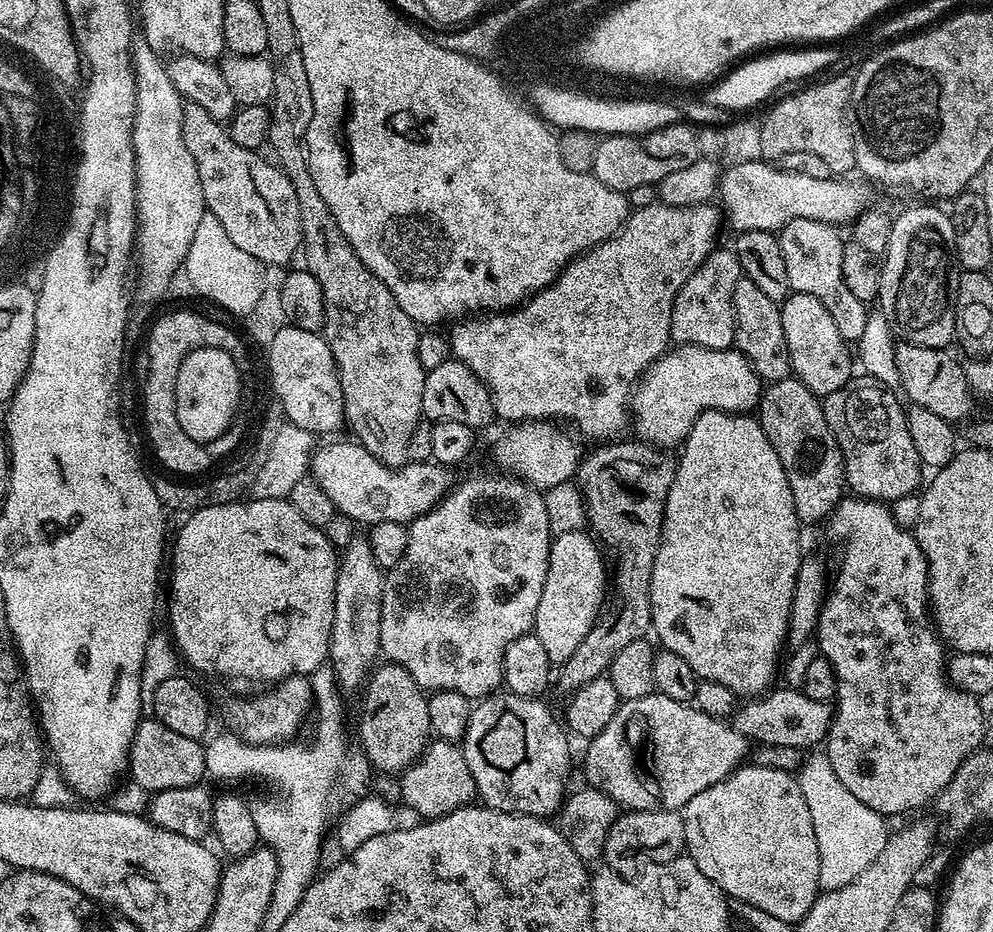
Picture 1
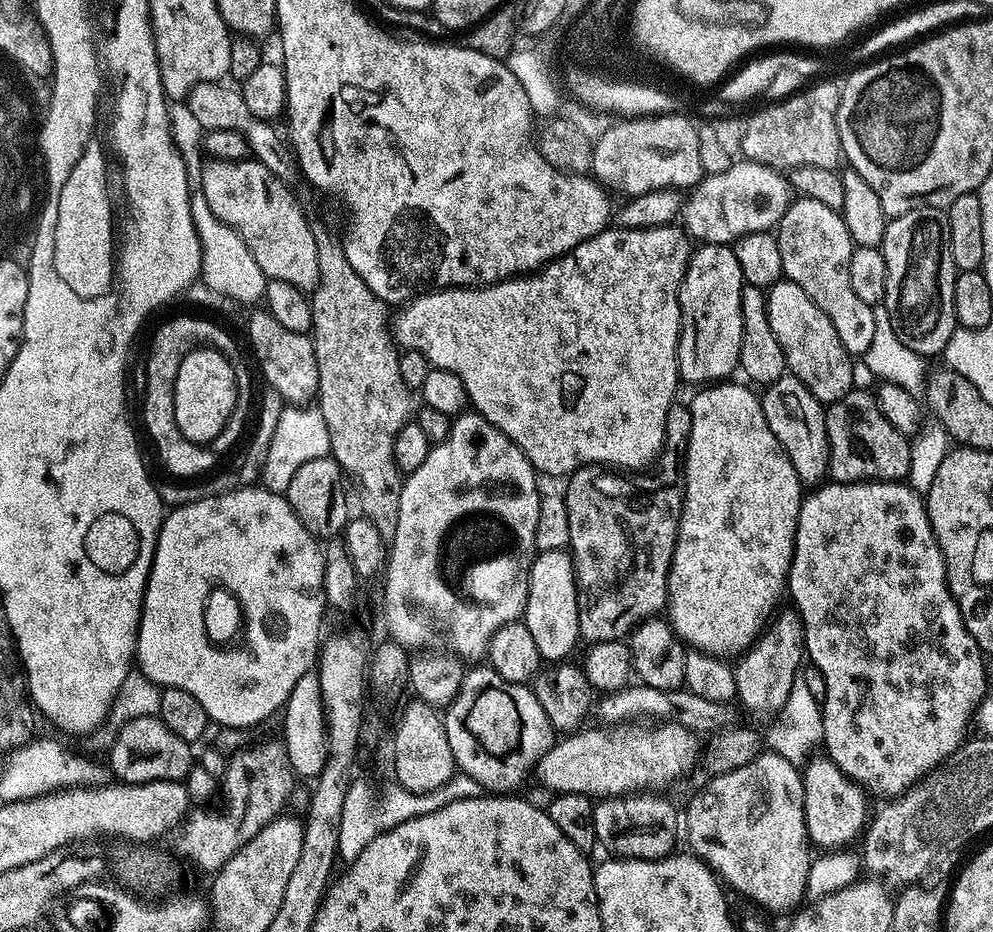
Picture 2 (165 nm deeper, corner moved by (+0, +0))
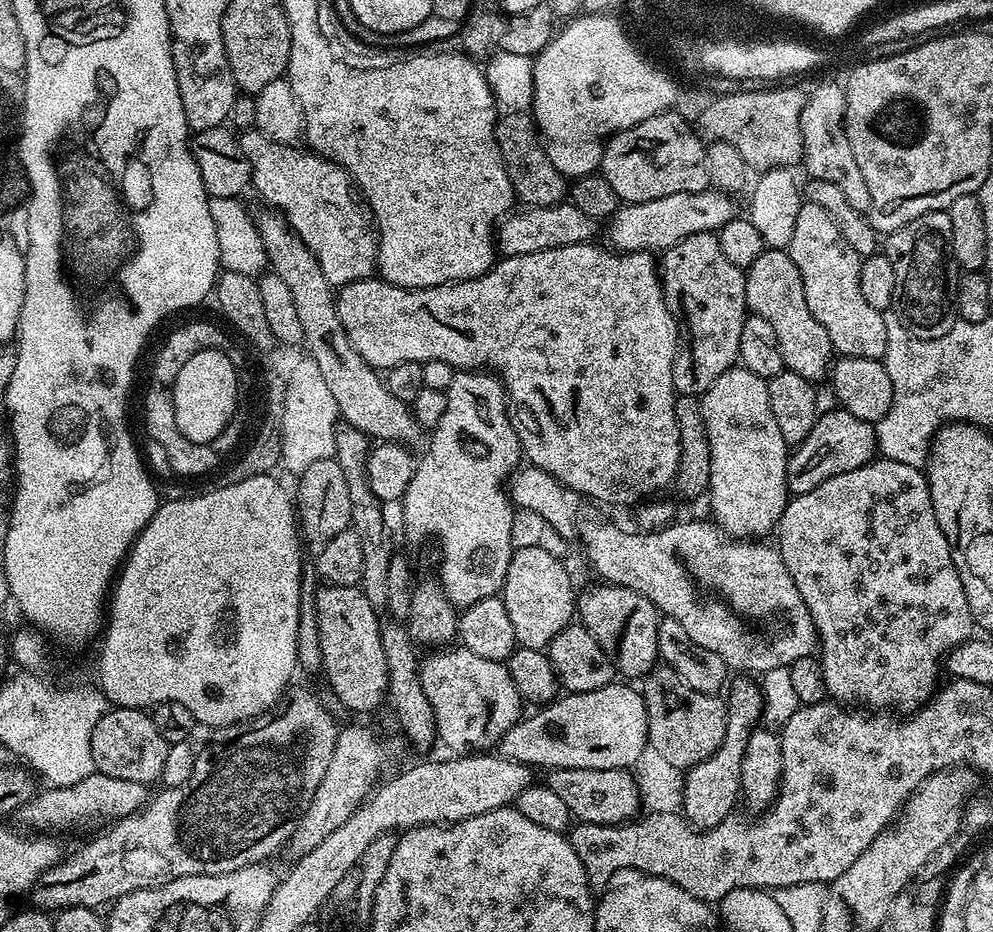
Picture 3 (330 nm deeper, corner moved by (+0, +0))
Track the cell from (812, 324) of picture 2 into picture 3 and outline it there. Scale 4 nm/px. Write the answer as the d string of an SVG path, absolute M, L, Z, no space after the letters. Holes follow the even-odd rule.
M783 248L764 251L758 262L746 269L744 289L749 313L766 318L774 329L785 369L813 382L827 381L834 363L830 334L826 334L822 322L810 314L810 306L806 306L806 294L802 290L802 274L798 274L798 266L794 266L790 254Z

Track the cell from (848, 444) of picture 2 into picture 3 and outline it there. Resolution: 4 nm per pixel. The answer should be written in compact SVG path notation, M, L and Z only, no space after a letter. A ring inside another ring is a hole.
M833 406L829 412L821 411L816 417L810 434L801 444L795 445L788 457L788 491L792 496L801 496L814 486L822 486L826 478L838 478L838 474L846 474L850 470L858 470L862 466L877 459L876 430L869 421L854 418L845 408Z

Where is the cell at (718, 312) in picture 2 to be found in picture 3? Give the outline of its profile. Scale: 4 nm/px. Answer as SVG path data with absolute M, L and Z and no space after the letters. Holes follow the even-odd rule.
M695 232L690 238L678 242L663 253L662 283L664 286L664 296L668 299L668 306L672 309L680 330L680 343L676 350L676 361L674 362L674 370L672 371L674 386L679 395L695 396L697 398L703 397L704 393L710 390L710 386L714 386L714 382L718 382L718 378L722 378L722 374L726 374L726 370L730 370L737 361L739 361L742 326L744 325L744 317L749 315L748 303L746 302L746 290L744 289L745 275L745 269L734 266L734 262L729 262L726 258L726 253L723 252L722 246L720 245L720 237L714 232Z

